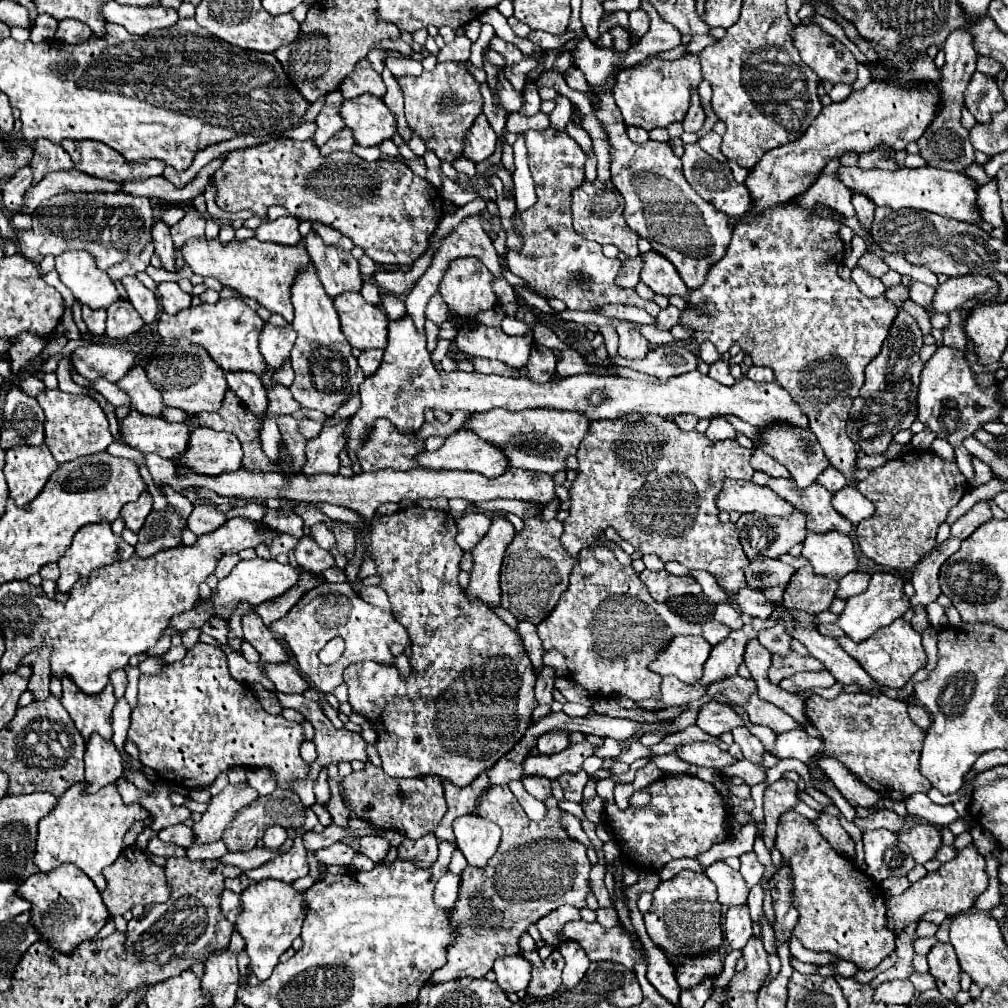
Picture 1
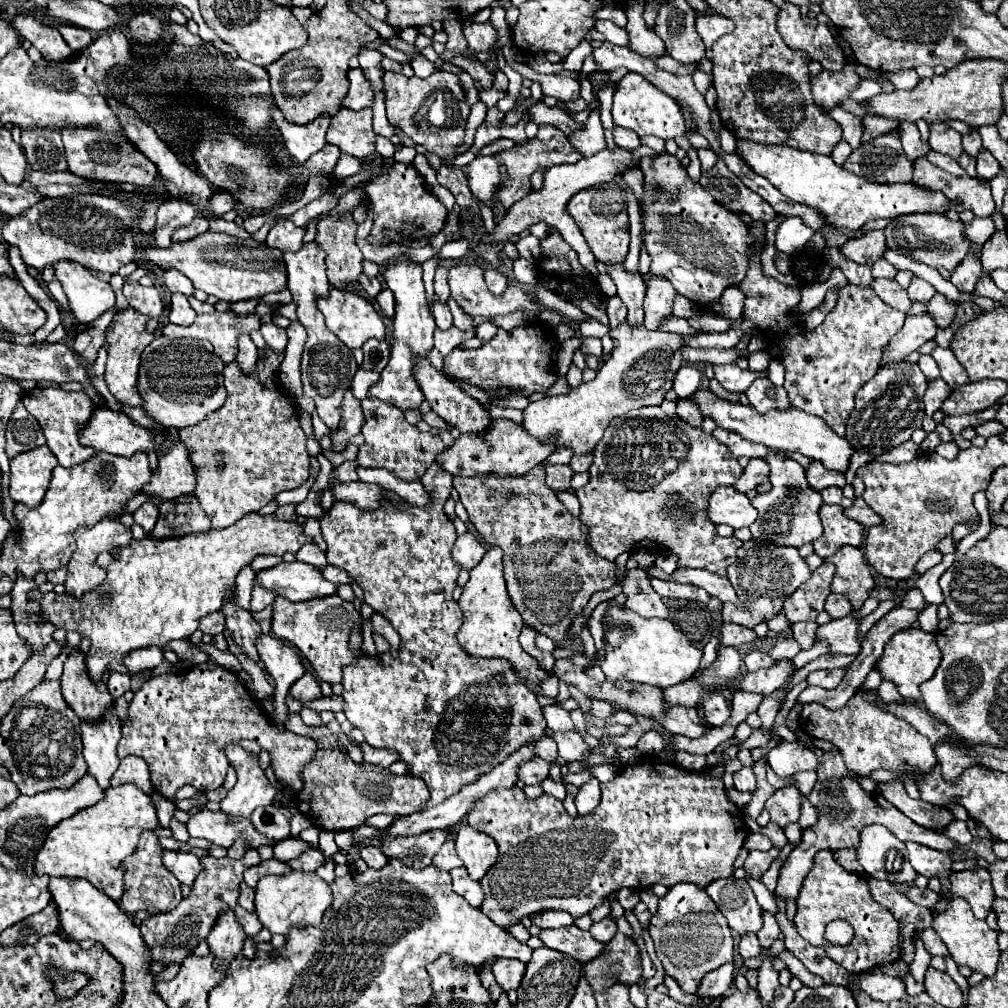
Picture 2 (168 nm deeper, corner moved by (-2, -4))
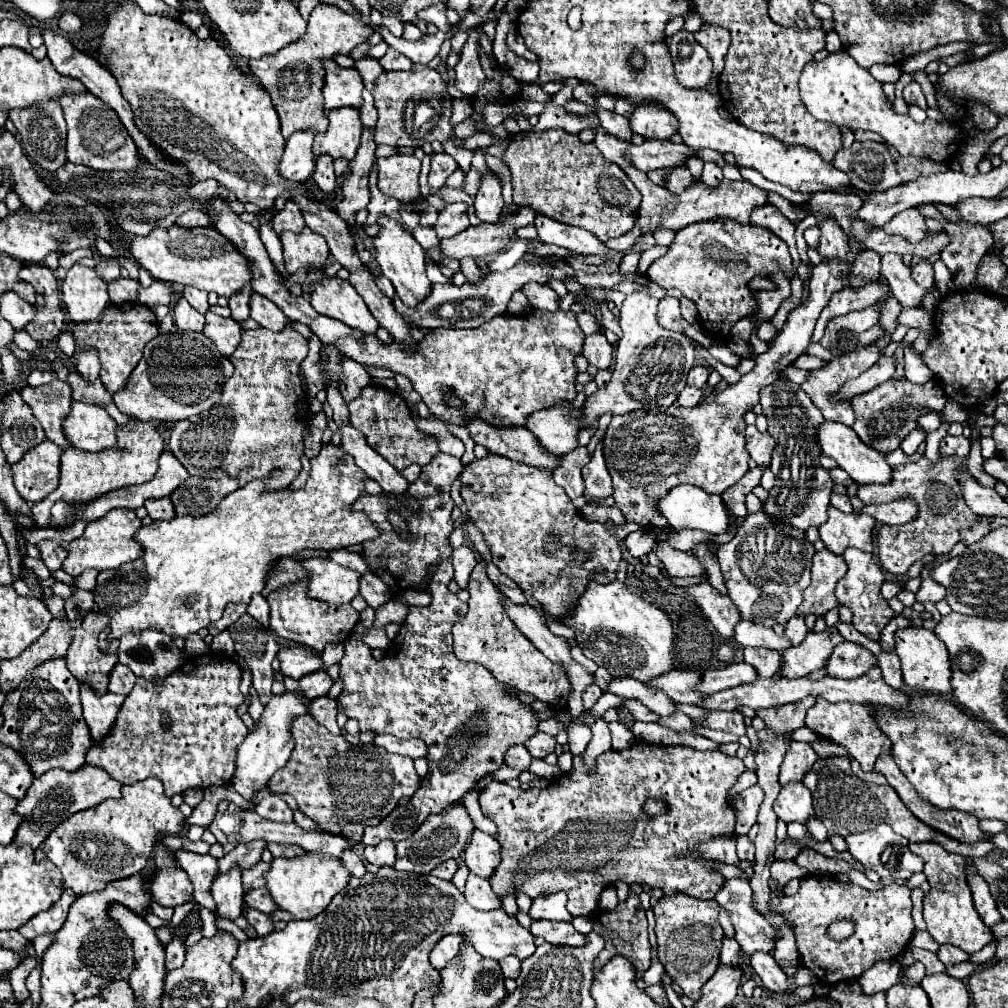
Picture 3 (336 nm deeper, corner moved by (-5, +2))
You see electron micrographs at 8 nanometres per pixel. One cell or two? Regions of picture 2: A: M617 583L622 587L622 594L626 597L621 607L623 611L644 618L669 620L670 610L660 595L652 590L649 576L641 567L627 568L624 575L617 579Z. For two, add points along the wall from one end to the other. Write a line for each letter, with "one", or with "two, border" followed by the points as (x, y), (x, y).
A: one

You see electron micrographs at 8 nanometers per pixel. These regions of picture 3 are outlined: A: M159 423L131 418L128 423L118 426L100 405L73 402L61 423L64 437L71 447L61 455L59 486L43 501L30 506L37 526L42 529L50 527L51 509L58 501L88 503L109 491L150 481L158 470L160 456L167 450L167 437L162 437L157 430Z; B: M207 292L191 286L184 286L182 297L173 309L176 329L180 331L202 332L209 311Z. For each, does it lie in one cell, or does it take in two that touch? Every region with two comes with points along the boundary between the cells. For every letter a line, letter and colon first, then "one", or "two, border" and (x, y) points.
A: two, border (117, 425), (115, 431), (117, 442), (115, 445), (95, 451), (85, 451), (71, 447)
B: two, border (182, 295), (193, 307), (204, 316)

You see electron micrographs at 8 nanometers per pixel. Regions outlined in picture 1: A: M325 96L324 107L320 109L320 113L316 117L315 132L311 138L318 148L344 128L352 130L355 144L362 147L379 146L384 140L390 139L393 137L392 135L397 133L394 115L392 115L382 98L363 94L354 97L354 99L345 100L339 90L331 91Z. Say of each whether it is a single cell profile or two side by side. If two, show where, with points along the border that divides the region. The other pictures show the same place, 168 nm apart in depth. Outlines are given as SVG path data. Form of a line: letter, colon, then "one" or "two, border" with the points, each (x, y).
A: two, border (344, 99), (339, 106), (339, 114), (345, 127)

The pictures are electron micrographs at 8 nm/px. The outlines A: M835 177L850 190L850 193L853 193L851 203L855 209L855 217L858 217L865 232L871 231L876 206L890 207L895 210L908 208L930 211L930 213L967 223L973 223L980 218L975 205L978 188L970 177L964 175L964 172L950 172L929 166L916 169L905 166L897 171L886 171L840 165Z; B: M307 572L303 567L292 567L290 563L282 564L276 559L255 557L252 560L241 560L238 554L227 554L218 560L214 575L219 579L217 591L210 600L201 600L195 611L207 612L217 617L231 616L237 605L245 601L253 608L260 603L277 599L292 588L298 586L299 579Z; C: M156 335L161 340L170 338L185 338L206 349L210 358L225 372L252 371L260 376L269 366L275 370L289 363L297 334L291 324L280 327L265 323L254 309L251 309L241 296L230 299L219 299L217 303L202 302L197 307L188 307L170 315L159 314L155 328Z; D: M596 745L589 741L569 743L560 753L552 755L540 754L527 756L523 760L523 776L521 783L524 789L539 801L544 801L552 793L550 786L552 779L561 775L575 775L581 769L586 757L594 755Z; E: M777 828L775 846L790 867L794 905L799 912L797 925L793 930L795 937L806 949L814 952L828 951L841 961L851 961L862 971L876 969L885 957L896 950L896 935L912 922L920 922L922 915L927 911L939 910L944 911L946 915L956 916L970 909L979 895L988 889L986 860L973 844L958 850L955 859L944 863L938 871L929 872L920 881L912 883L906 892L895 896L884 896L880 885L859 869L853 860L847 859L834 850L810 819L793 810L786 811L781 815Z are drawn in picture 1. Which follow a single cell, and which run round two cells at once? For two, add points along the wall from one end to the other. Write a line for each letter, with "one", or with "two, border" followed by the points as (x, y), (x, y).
A: two, border (853, 194), (859, 192), (877, 205)
B: two, border (241, 560), (228, 574), (219, 580)
C: two, border (265, 323), (258, 335), (258, 349), (267, 365)
D: two, border (524, 777), (528, 774), (542, 774), (551, 779)
E: two, border (884, 896), (886, 924), (896, 934)

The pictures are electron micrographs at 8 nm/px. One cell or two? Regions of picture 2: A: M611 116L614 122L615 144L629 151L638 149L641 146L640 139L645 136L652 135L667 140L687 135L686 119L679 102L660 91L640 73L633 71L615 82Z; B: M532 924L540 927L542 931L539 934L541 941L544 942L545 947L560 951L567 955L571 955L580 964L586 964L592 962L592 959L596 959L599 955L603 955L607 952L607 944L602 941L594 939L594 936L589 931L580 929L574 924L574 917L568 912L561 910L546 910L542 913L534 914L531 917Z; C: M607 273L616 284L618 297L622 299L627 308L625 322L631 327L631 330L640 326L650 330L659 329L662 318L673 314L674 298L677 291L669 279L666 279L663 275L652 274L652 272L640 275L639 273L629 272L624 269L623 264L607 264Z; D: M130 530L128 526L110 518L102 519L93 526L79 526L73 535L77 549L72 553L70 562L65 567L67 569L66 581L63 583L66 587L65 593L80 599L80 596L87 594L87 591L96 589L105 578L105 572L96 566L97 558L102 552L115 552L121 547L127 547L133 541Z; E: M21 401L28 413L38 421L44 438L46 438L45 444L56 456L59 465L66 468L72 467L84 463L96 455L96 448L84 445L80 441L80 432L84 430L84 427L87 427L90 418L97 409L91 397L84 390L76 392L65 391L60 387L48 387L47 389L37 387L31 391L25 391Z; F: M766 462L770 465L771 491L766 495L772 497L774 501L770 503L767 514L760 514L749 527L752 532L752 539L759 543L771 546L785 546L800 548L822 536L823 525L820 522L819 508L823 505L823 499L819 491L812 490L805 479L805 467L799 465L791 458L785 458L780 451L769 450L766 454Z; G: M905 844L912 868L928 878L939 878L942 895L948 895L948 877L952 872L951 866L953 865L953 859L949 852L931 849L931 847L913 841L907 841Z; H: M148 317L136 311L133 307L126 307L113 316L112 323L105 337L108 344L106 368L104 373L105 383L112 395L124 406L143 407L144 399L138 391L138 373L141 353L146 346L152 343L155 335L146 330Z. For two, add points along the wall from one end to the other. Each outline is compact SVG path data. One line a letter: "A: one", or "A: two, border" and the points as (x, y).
A: two, border (614, 126), (618, 125), (631, 129), (641, 137)
B: two, border (573, 924), (557, 928), (542, 930)
C: two, border (642, 275), (641, 277), (645, 285), (642, 301), (643, 325)
D: one
E: one
F: one
G: one
H: one

